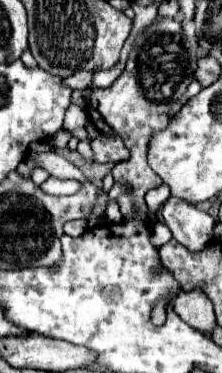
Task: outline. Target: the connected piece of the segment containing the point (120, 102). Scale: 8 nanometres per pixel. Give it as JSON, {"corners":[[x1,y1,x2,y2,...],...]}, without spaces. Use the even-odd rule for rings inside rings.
{"corners":[[163,19,155,21,147,31,143,31,135,47,127,59,125,71,107,87,93,91,87,103,87,111,91,117,91,123,101,131,101,117,111,127,115,135,119,135,125,141,125,147,131,151,131,159,127,163,117,163,113,167,115,181,125,181,133,185,133,195,121,195,117,201,121,205,121,213,127,217,133,207,139,207,145,219,151,219,143,195,149,189,159,187,163,181,161,177,147,165,147,143,151,137,151,131,163,129,169,121,171,107,185,95,187,85,193,79,193,73,197,69,197,55,195,47,185,37,181,25,175,19]]}

